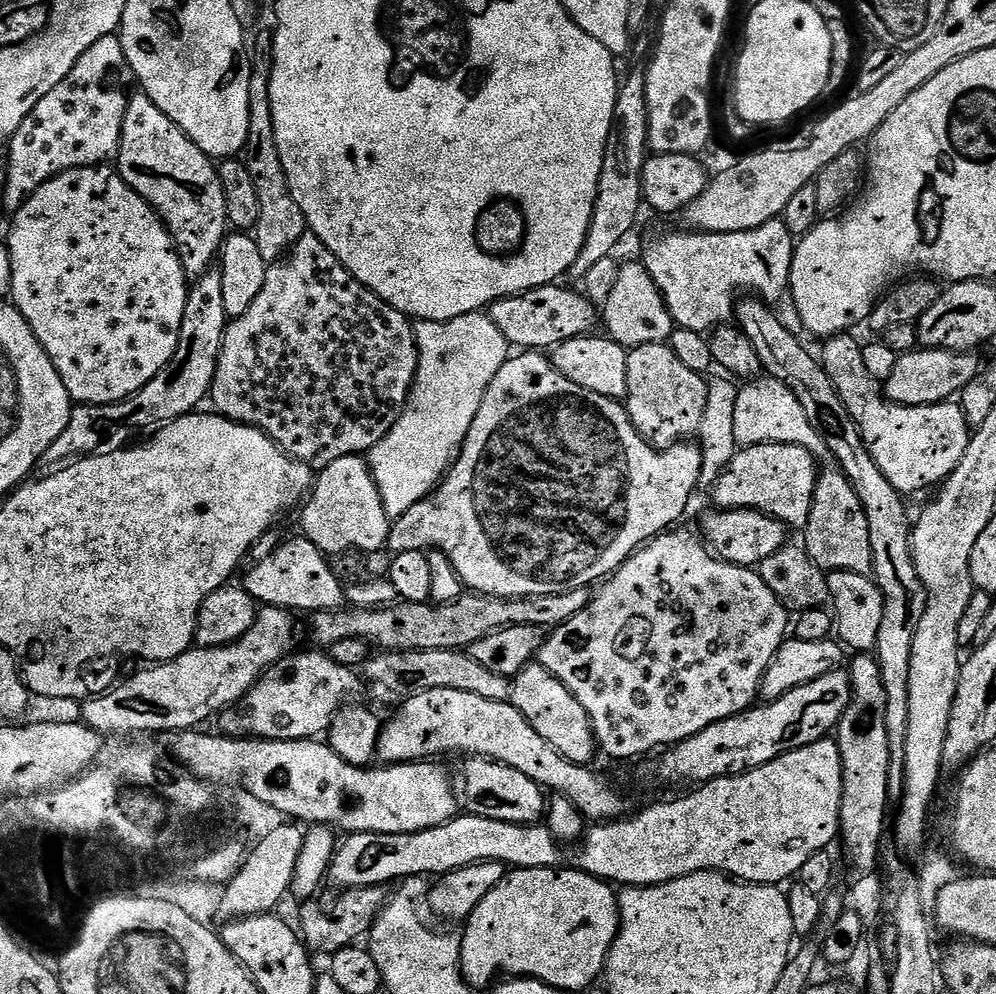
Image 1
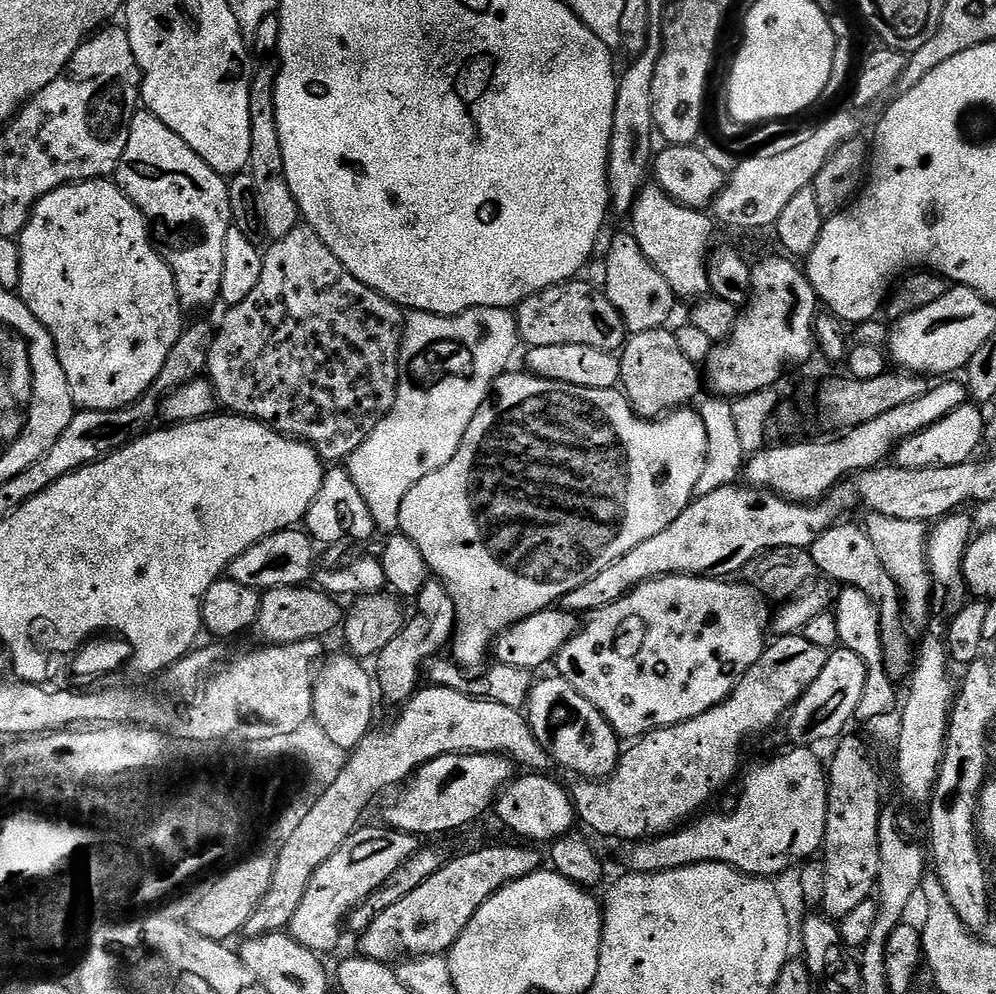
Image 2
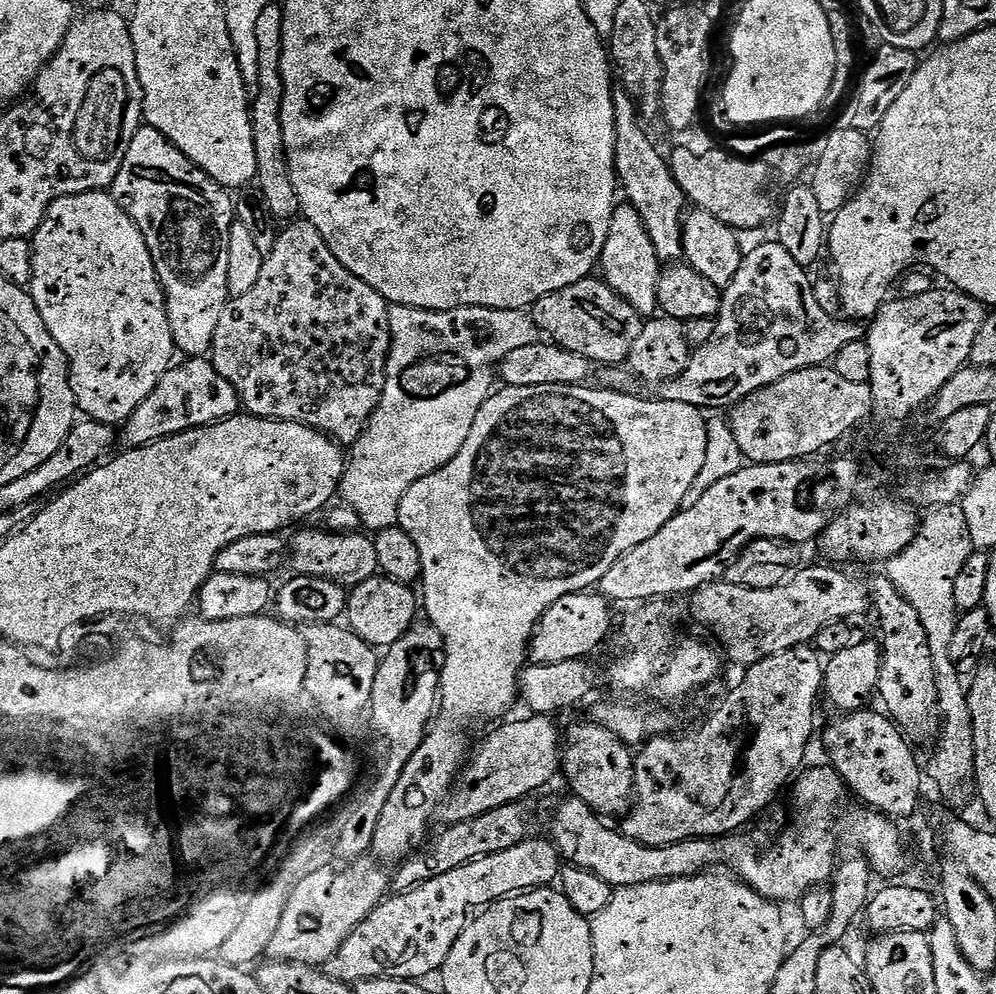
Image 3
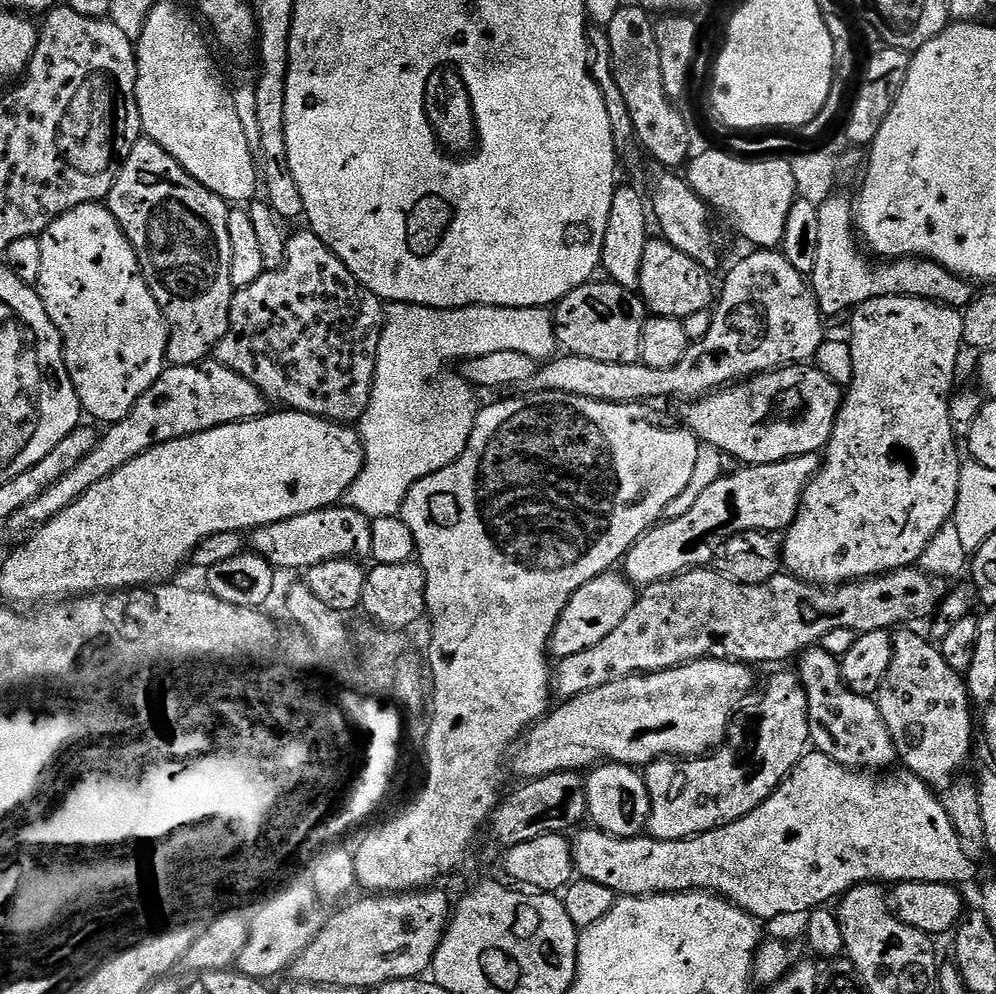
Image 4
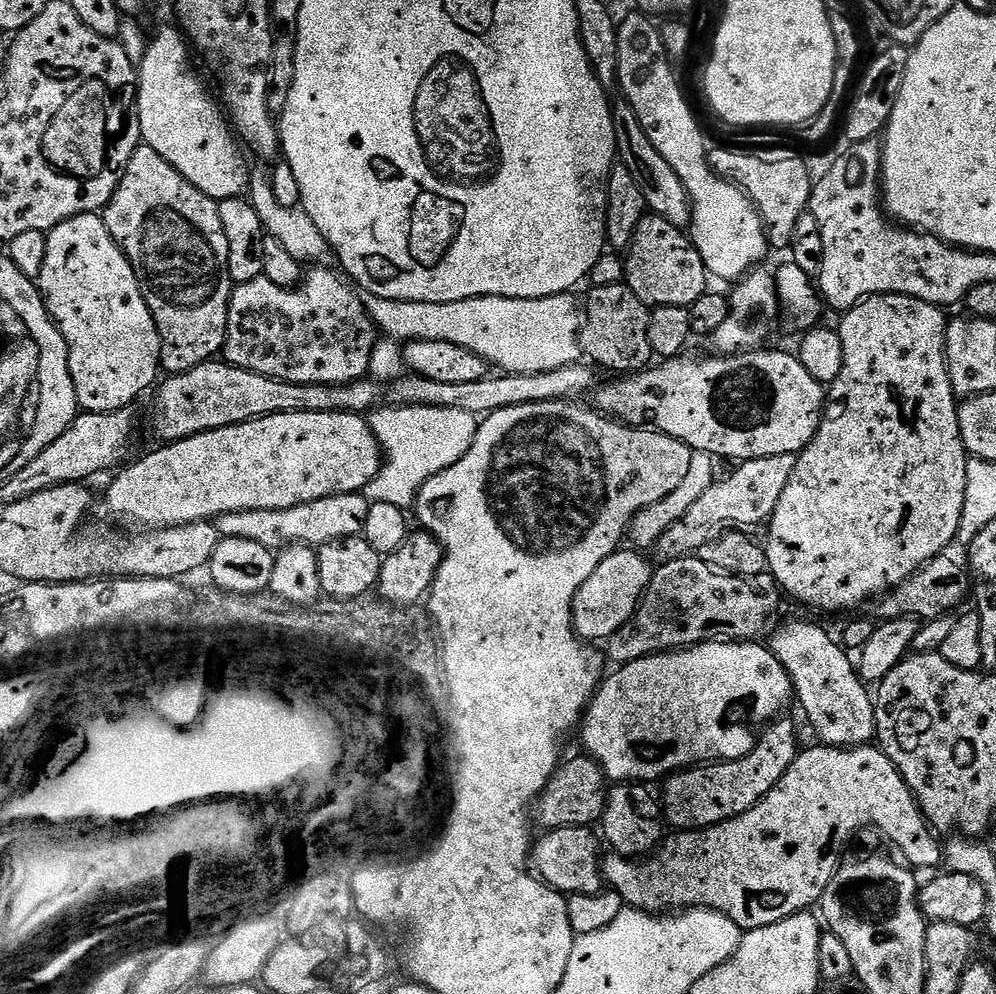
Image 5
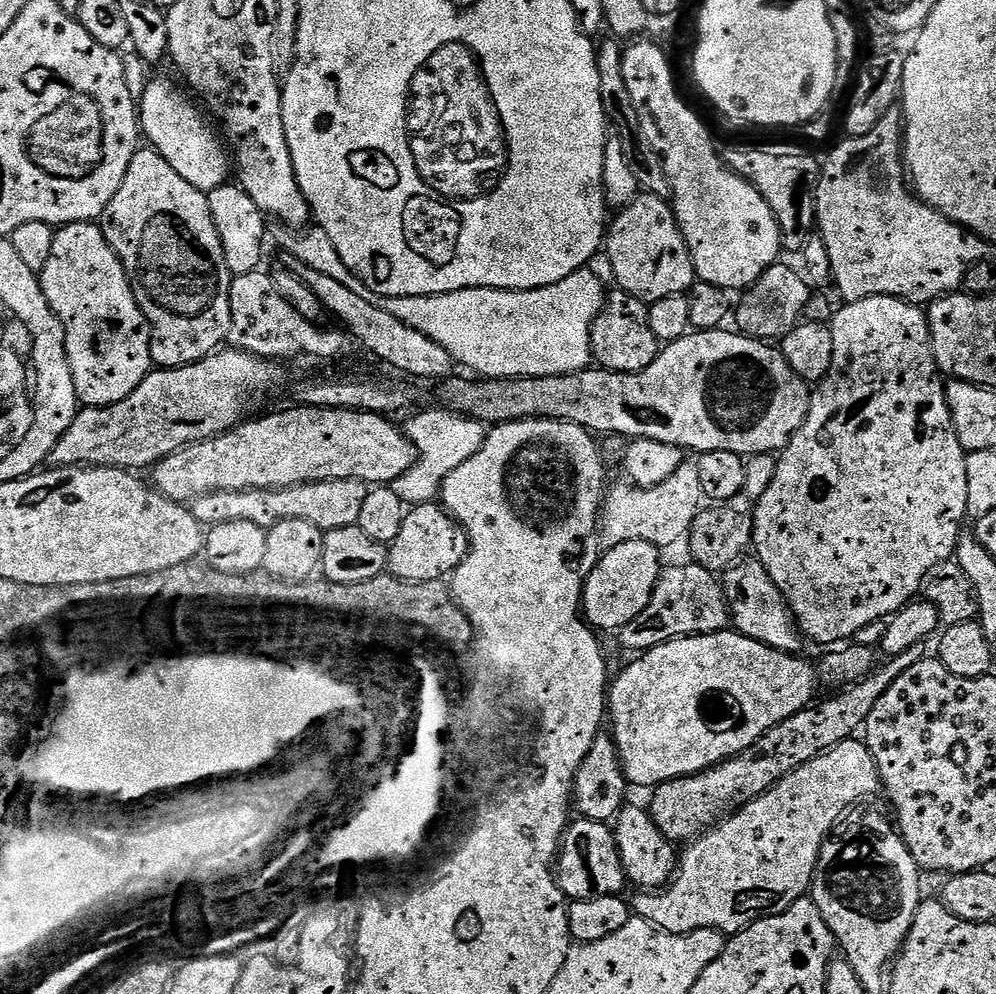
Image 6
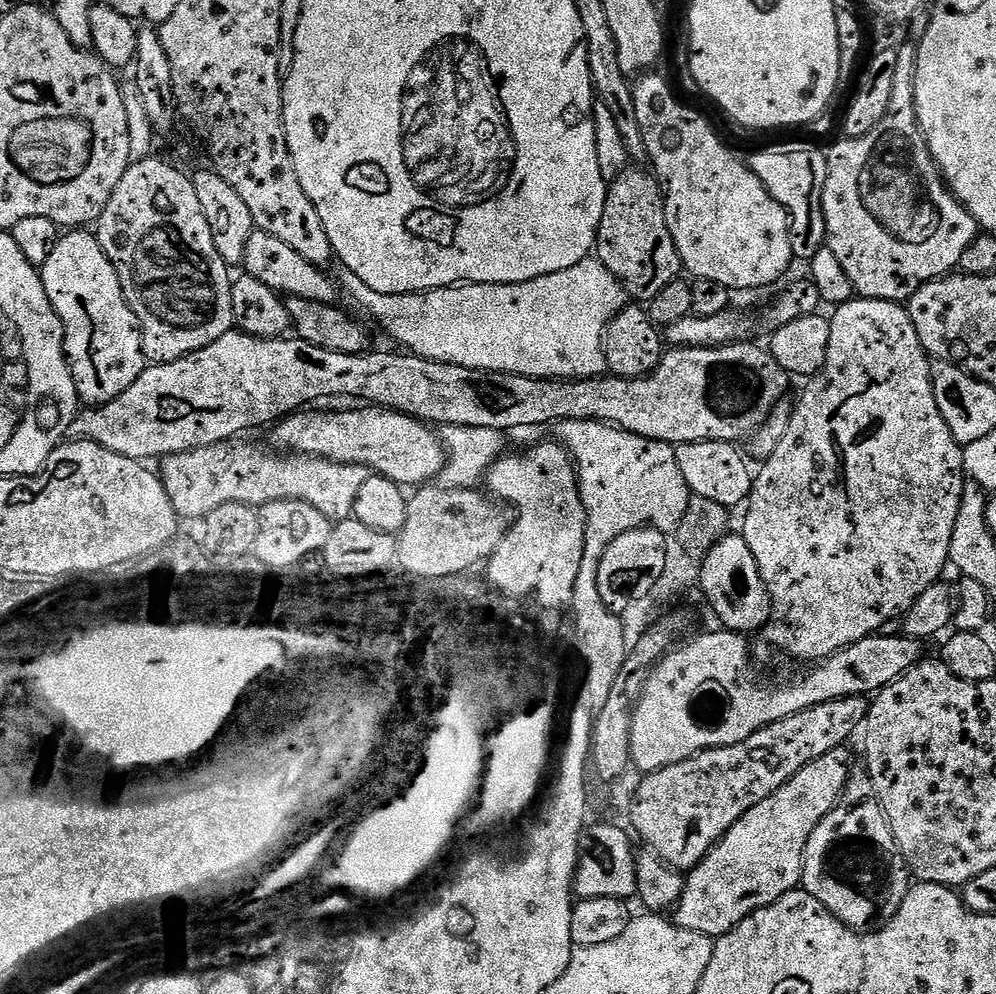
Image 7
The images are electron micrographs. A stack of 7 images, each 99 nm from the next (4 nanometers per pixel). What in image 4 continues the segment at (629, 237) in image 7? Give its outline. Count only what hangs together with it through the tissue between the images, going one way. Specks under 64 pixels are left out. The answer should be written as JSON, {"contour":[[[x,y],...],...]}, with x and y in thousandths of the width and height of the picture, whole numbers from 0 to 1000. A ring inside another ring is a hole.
{"contour":[[[655,239],[649,247],[649,256],[645,256],[641,297],[654,317],[688,322],[693,316],[701,316],[701,312],[712,312],[717,302],[715,278],[712,271],[697,264],[697,260],[693,260],[680,248],[673,247],[673,243],[665,239]]]}

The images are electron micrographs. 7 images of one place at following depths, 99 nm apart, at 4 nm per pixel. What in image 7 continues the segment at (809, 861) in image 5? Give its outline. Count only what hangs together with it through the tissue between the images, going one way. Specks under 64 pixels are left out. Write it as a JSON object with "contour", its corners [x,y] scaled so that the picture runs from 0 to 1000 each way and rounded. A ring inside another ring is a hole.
{"contour":[[[848,751],[833,755],[833,759],[825,759],[825,763],[817,763],[793,787],[789,787],[773,803],[765,803],[761,811],[757,811],[719,848],[705,863],[705,867],[690,878],[687,886],[687,898],[677,918],[677,928],[683,934],[697,936],[701,940],[710,940],[716,944],[728,942],[741,932],[753,920],[781,907],[791,897],[800,896],[807,880],[807,856],[813,839],[843,808],[847,792],[851,786],[853,770],[856,768],[854,752]]]}

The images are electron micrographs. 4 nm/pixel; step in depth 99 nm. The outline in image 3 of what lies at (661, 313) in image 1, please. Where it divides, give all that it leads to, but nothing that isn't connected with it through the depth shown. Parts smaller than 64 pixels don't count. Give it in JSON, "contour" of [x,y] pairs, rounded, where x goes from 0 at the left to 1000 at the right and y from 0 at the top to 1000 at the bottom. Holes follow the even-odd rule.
{"contour":[[[630,203],[619,204],[616,215],[612,219],[612,235],[608,235],[608,247],[604,247],[601,273],[606,285],[614,291],[645,320],[655,320],[660,317],[663,305],[661,304],[661,284],[665,273],[665,264],[657,252],[657,243],[653,243],[653,235],[649,235],[649,226],[641,211]]]}

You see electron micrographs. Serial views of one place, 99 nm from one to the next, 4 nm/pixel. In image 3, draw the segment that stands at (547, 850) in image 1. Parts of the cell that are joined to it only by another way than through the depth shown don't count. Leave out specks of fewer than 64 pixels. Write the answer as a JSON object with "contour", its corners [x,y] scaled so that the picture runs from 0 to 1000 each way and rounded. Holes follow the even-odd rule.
{"contour":[[[366,859],[353,868],[346,868],[341,873],[342,877],[332,877],[333,873],[328,871],[303,881],[291,899],[287,913],[283,915],[283,926],[279,928],[279,936],[275,936],[268,961],[279,966],[298,966],[314,972],[328,971],[330,963],[338,958],[354,935],[391,900],[392,877],[385,872],[389,873],[381,864]]]}

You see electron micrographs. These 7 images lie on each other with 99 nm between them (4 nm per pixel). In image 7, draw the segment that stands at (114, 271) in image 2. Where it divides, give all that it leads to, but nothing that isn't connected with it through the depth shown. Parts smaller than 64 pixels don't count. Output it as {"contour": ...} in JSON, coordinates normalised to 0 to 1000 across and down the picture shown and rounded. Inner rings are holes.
{"contour":[[[68,231],[61,236],[50,260],[39,271],[46,296],[64,329],[64,355],[72,370],[76,397],[85,407],[105,406],[122,396],[144,376],[145,335],[124,299],[122,284],[95,236],[88,231]]]}

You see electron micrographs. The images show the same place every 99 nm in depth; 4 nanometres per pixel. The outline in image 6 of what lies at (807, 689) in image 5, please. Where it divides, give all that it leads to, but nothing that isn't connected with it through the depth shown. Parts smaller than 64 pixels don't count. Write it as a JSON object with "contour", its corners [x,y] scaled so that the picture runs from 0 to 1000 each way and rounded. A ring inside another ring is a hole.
{"contour":[[[748,561],[742,567],[736,567],[726,576],[725,587],[738,635],[769,650],[780,652],[783,656],[799,658],[804,655],[803,651],[809,648],[809,644],[804,637],[803,629],[797,626],[792,610],[787,605],[787,599],[783,597],[781,590],[777,590],[773,577],[769,577],[762,563]]]}

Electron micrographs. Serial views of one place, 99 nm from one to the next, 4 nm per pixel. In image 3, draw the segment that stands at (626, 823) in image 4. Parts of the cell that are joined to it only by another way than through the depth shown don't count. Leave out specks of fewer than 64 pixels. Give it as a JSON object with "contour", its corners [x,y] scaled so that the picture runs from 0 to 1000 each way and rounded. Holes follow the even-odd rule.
{"contour":[[[582,724],[564,740],[564,781],[570,784],[573,800],[579,801],[603,823],[626,823],[639,800],[639,767],[637,757],[621,744],[607,728]]]}

